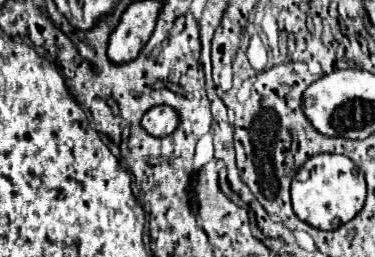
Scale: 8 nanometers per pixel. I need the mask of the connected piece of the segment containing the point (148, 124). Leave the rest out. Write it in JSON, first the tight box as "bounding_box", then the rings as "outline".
{"bounding_box":[141,105,179,137],"outline":[[[167,105],[153,107],[141,119],[141,127],[153,137],[167,137],[167,135],[171,135],[177,129],[177,123],[179,123],[177,111],[167,107]]]}

